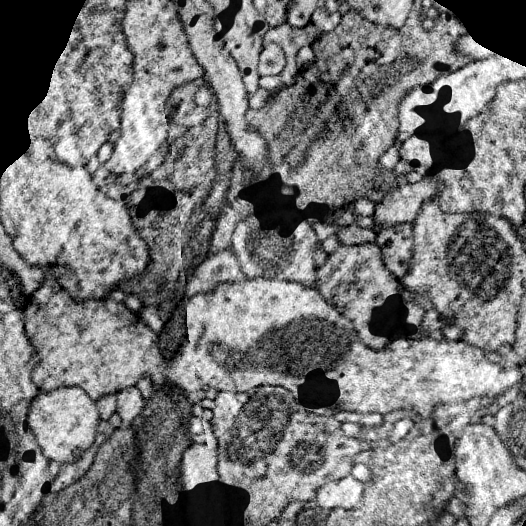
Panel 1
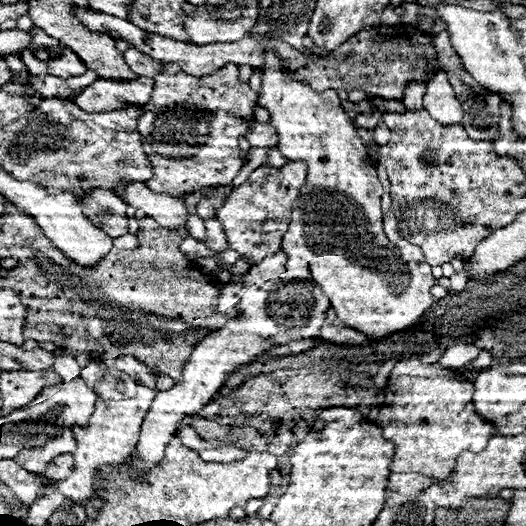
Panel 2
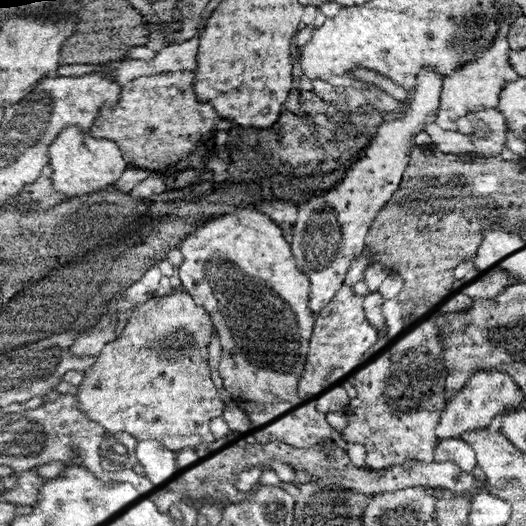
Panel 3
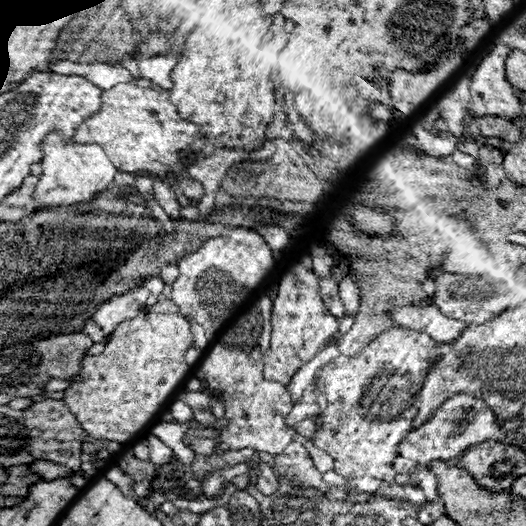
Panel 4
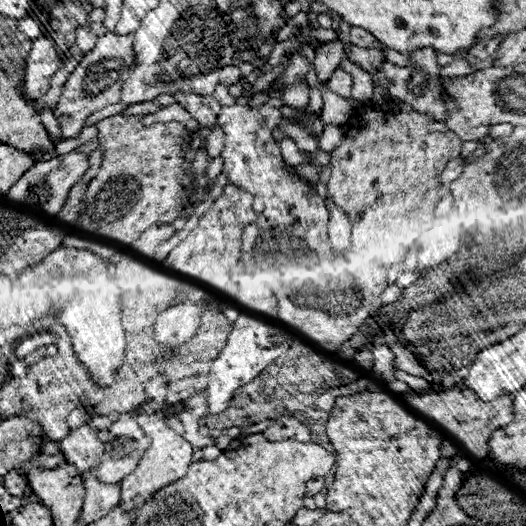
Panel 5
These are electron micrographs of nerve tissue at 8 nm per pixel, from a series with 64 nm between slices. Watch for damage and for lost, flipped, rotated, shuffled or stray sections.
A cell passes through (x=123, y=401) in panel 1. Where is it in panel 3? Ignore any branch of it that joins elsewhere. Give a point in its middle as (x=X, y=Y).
(x=151, y=186)

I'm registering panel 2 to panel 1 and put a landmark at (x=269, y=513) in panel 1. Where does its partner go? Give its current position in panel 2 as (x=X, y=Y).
(x=493, y=164)

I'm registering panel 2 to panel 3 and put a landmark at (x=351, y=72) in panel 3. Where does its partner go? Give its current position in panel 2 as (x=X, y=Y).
(x=230, y=454)

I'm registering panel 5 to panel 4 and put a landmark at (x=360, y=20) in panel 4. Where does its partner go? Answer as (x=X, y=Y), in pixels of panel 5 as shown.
(x=221, y=513)

